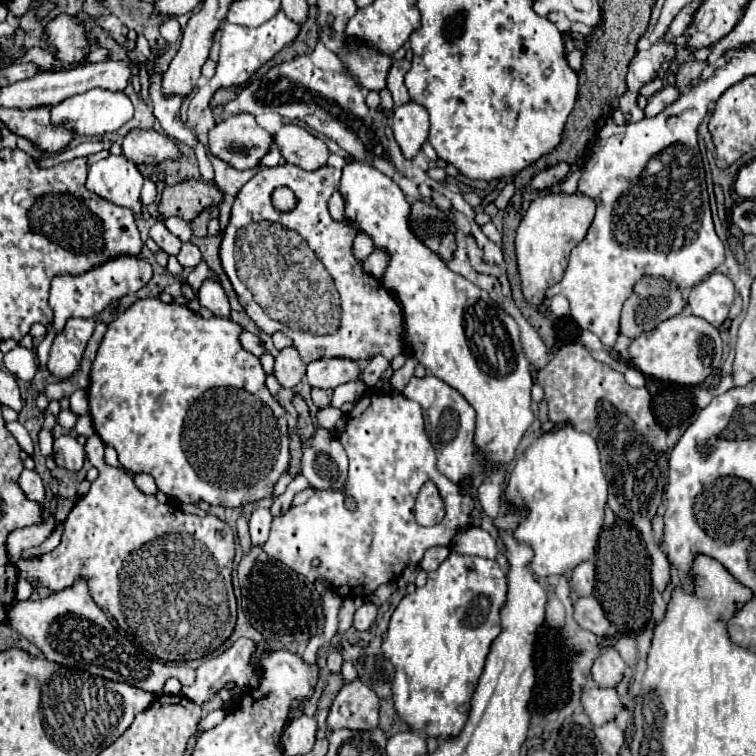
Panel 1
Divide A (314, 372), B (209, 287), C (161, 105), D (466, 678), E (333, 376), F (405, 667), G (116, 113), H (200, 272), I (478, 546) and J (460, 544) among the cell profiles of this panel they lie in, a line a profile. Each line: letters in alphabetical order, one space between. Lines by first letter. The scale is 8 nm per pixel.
A E
B
C
D F
G
H
I J

